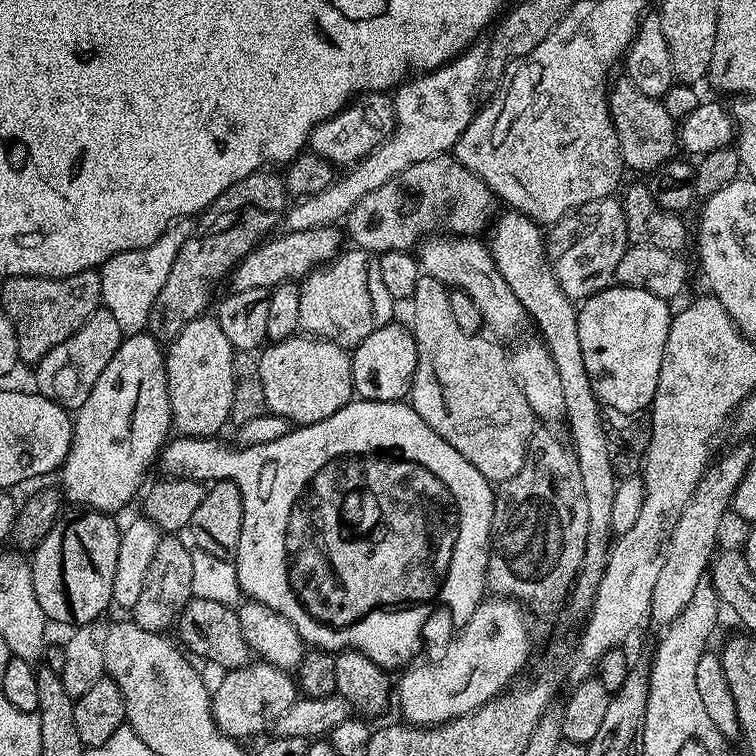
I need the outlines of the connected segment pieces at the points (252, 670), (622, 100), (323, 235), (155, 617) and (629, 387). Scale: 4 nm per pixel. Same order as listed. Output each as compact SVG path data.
M249 662L242 668L234 668L223 673L220 685L212 692L212 717L218 726L230 737L241 738L240 736L256 736L273 727L286 710L298 699L298 684L285 669L275 668L272 664L263 662Z
M626 78L613 83L608 89L608 109L614 122L614 130L620 147L620 158L629 169L650 174L667 160L673 159L678 152L678 136L674 131L674 121L666 114L660 100L651 100L638 86Z
M327 225L310 230L287 231L278 238L271 237L263 241L251 252L248 252L229 272L226 280L227 289L236 293L258 288L271 290L279 284L303 279L313 269L328 263L339 253L342 246L340 245L342 234L341 231L339 234L337 230L335 225Z
M176 534L165 535L158 542L158 550L154 550L154 558L150 561L150 570L146 570L146 583L142 586L142 594L138 602L130 609L131 619L142 630L167 633L168 627L175 625L180 618L180 611L193 599L192 583L194 582L193 549L180 541Z
M609 286L601 292L589 296L587 300L579 305L576 317L578 318L578 343L582 345L582 362L586 362L586 374L590 377L590 386L594 390L596 399L600 401L605 409L613 408L619 414L631 414L645 411L651 405L656 387L658 386L658 370L662 370L662 354L668 337L668 327L672 324L673 313L668 312L669 301L662 296L655 296L641 288L625 288L623 286Z

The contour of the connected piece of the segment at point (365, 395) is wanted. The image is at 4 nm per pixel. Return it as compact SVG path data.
M393 322L374 330L370 338L362 338L357 348L351 349L352 391L362 400L382 402L403 401L411 393L416 373L416 347L411 327Z

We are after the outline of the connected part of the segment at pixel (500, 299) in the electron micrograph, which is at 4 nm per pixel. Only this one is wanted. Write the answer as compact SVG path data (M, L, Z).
M432 234L419 245L418 259L423 275L438 278L438 282L445 284L449 290L459 290L474 298L474 306L478 306L484 319L484 328L493 337L511 341L523 333L520 331L524 328L524 322L526 324L526 313L522 302L514 298L514 290L510 290L502 274L498 274L492 253L483 239L476 236Z

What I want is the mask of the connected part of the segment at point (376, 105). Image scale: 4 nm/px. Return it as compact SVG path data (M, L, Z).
M361 94L349 103L348 107L343 108L338 114L331 116L326 122L316 124L312 127L312 132L308 136L307 147L315 156L320 156L327 160L333 166L351 166L358 161L369 156L374 149L383 144L392 134L392 125L394 123L394 100L388 94Z

